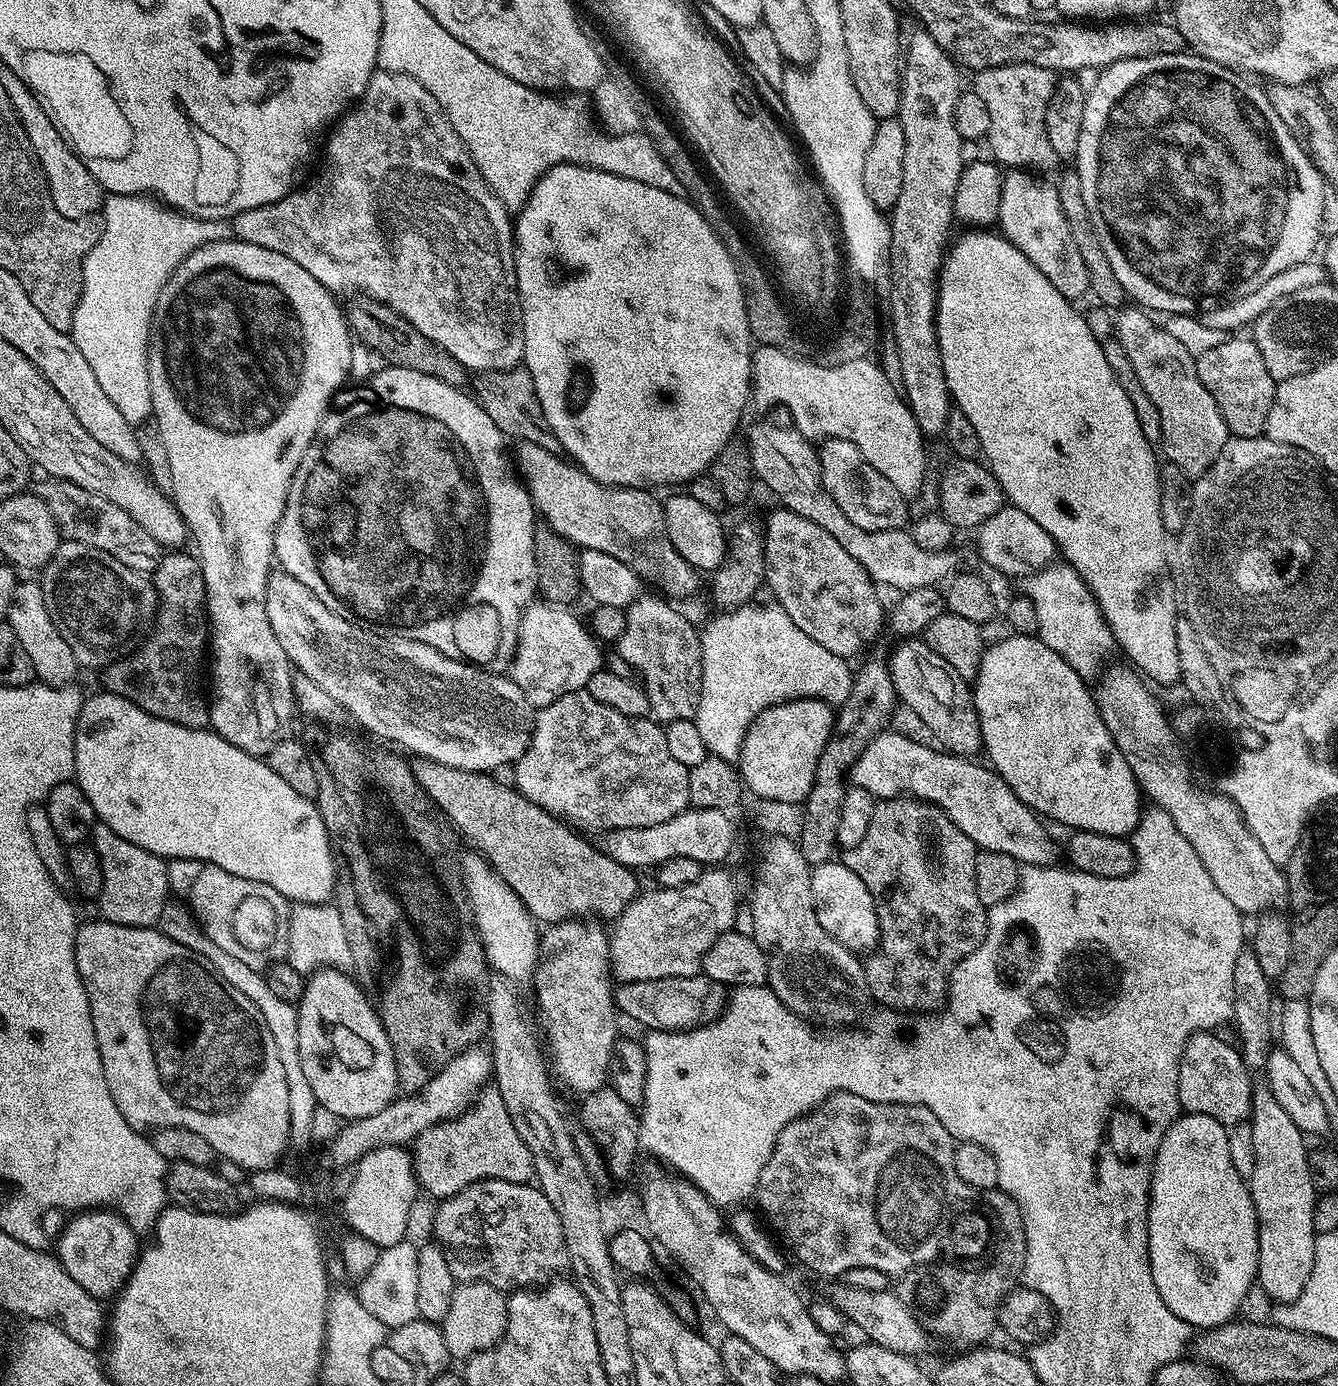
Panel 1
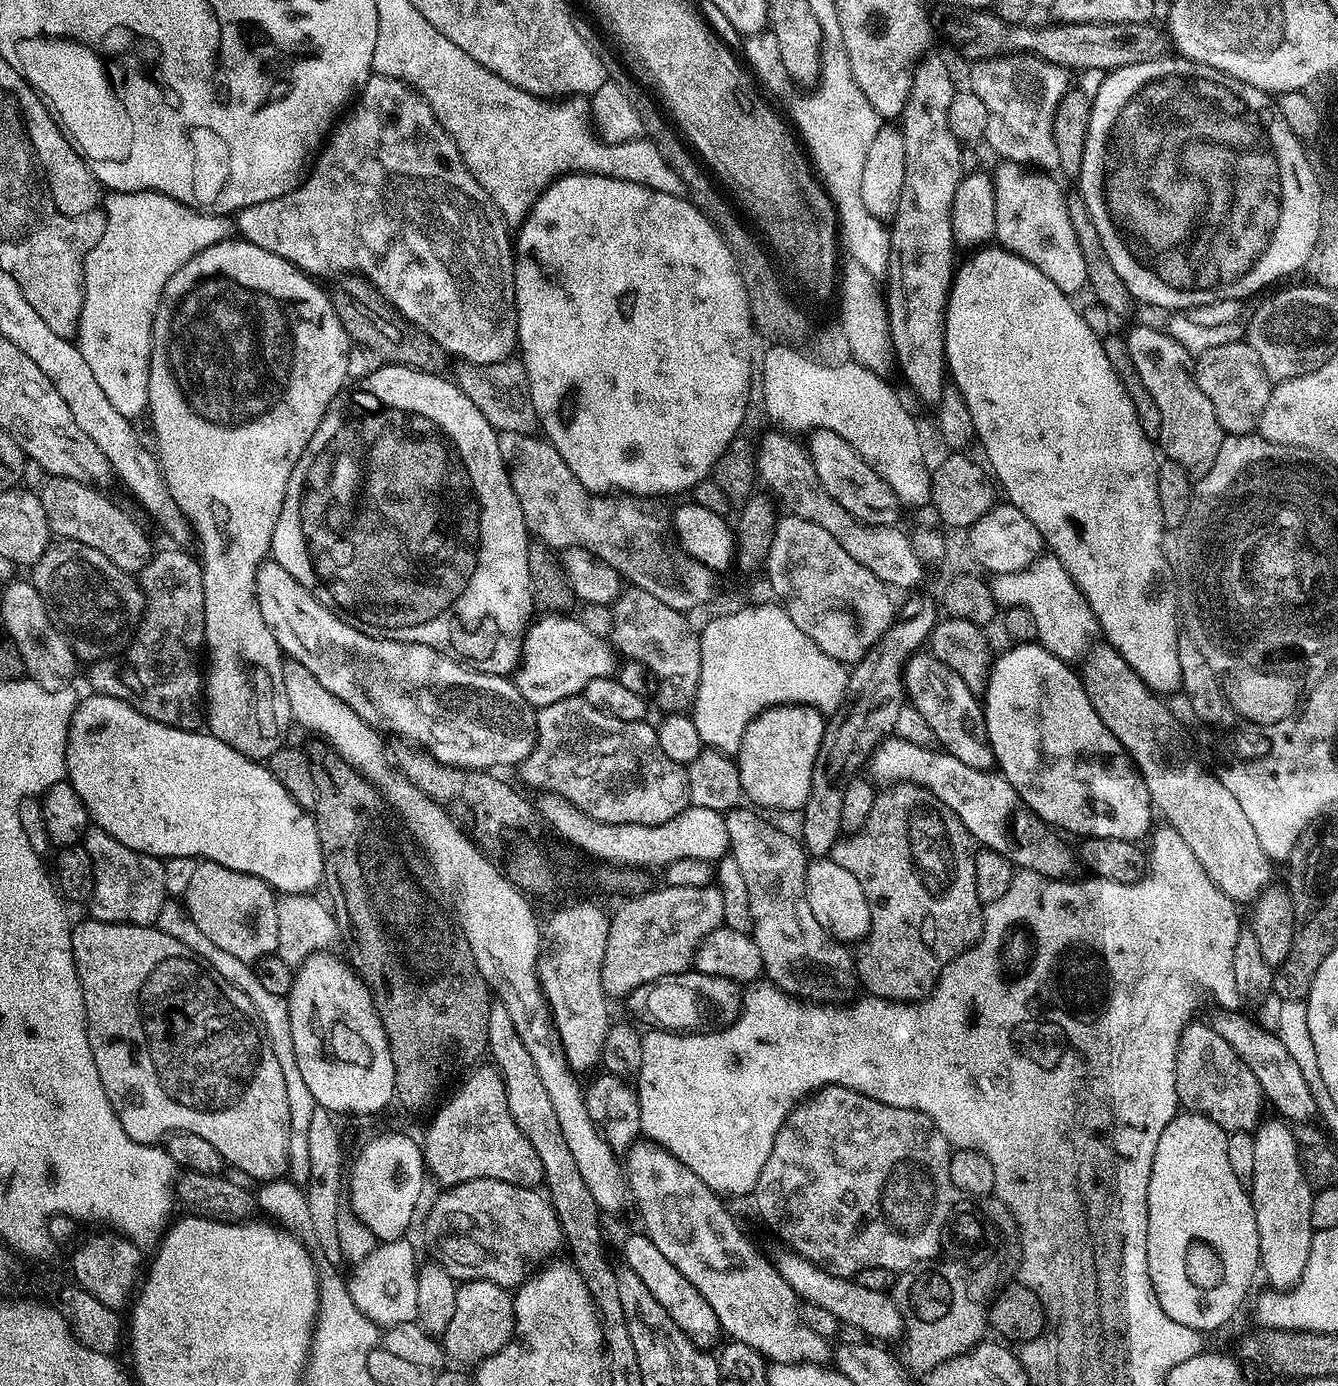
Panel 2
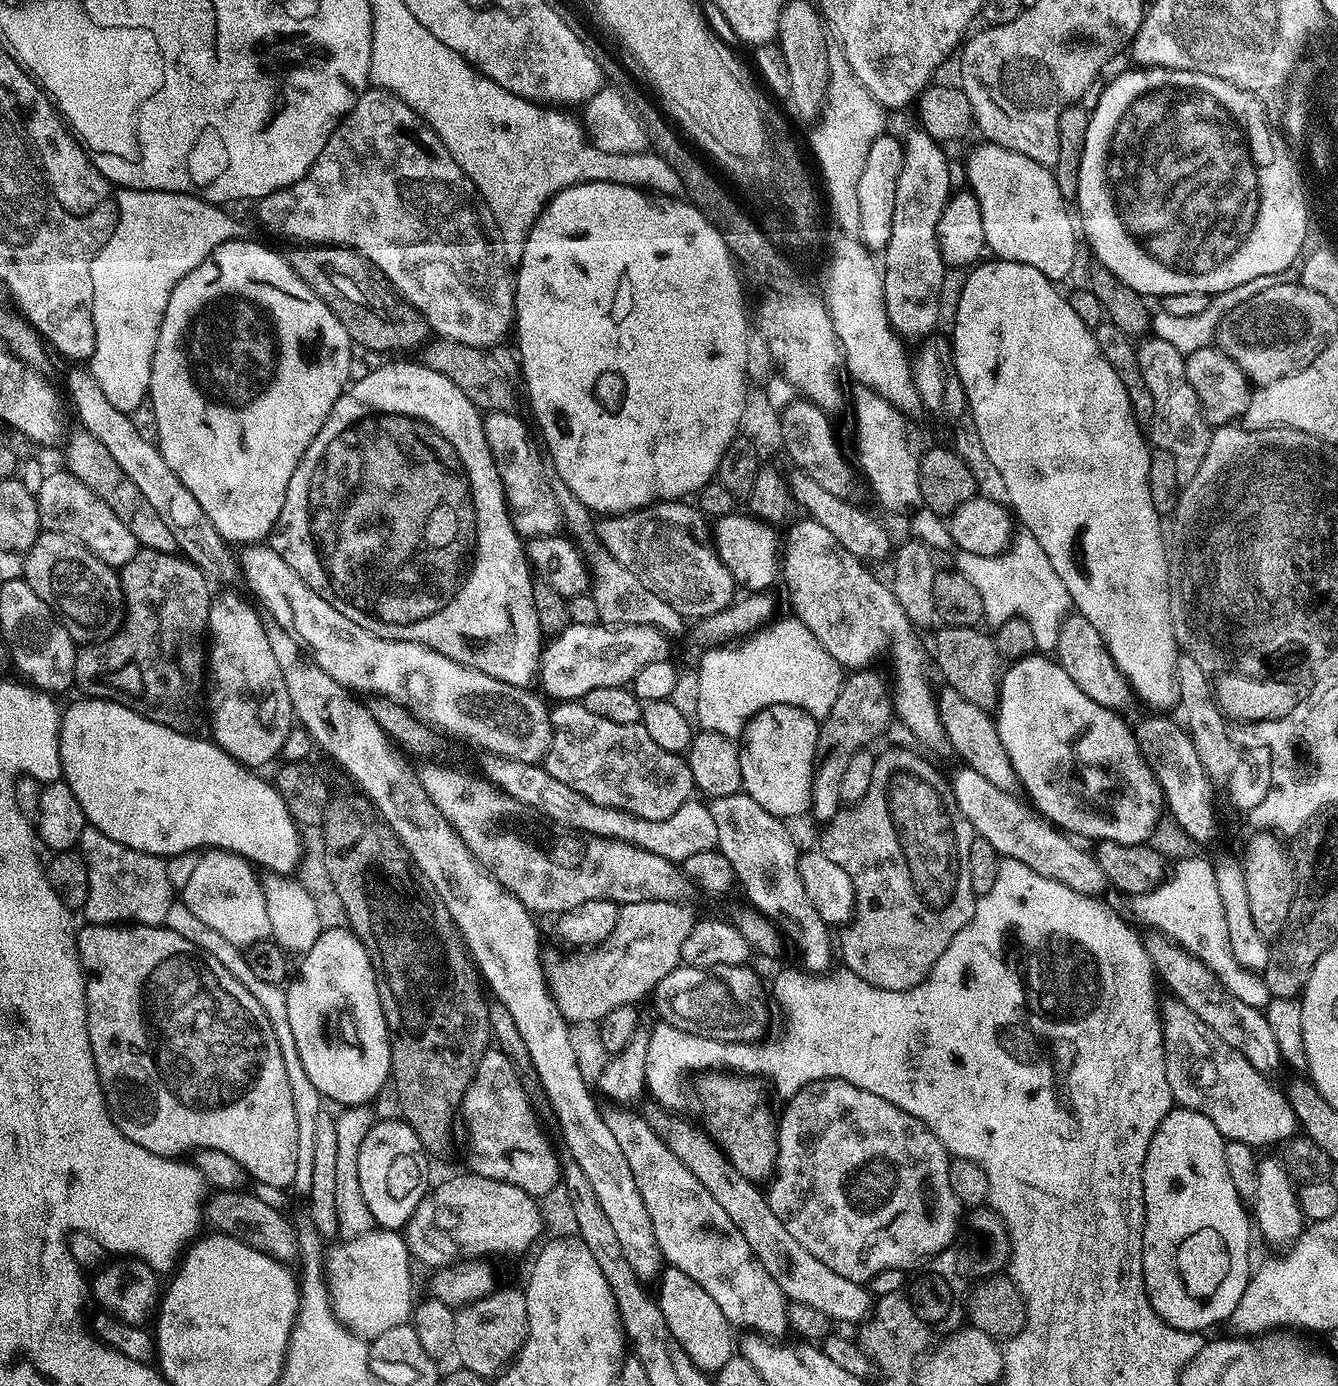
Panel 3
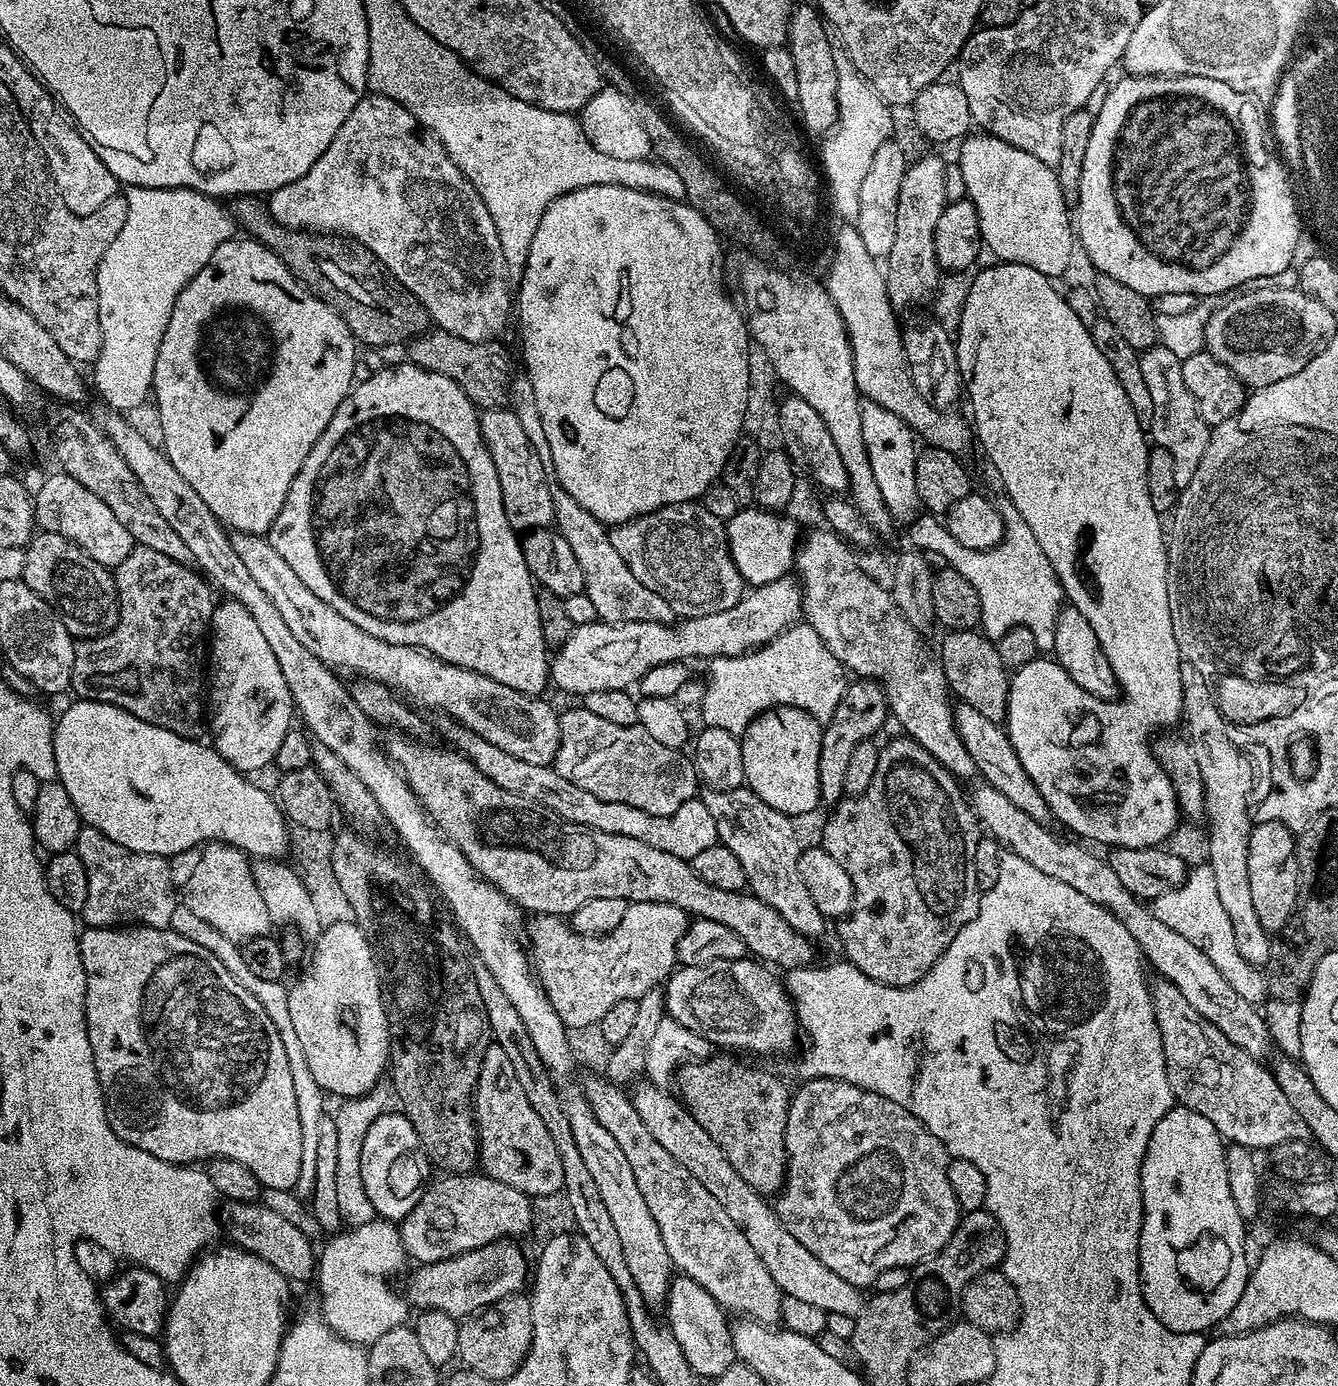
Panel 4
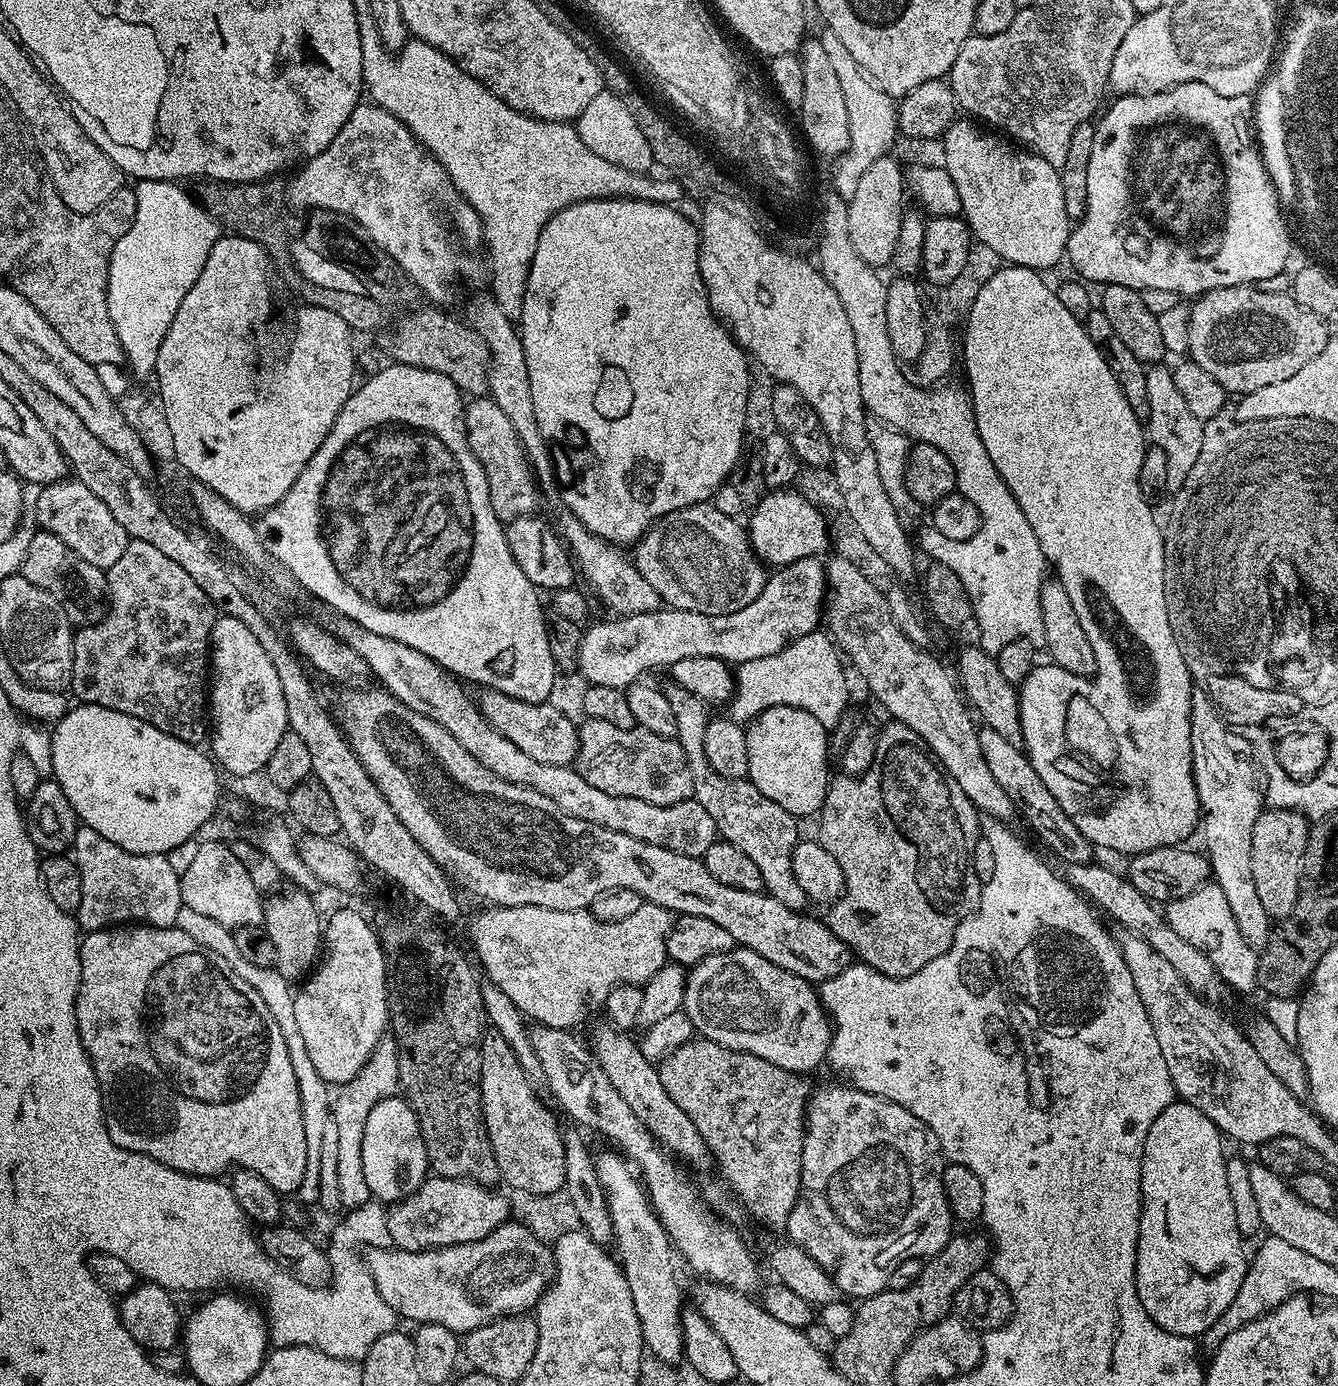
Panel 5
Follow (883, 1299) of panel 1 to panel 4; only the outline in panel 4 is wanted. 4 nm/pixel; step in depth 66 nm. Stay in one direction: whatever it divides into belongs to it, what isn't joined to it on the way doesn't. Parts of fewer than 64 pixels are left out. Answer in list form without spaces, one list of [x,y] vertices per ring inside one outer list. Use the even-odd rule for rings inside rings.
[[[637,1083],[631,1089],[630,1099],[643,1124],[650,1130],[650,1135],[674,1157],[674,1162],[682,1162],[682,1166],[686,1166],[686,1170],[690,1170],[690,1174],[694,1174],[694,1178],[698,1178],[698,1182],[702,1182],[702,1186],[706,1186],[706,1190],[718,1198],[722,1210],[730,1214],[734,1226],[746,1234],[746,1242],[750,1242],[754,1254],[762,1258],[762,1266],[770,1270],[770,1278],[774,1278],[781,1293],[818,1306],[826,1313],[859,1316],[866,1303],[865,1297],[860,1297],[863,1296],[861,1289],[846,1282],[846,1278],[838,1278],[834,1270],[822,1266],[822,1262],[818,1262],[818,1258],[814,1258],[814,1254],[810,1254],[810,1250],[806,1250],[806,1246],[802,1246],[802,1242],[798,1242],[798,1238],[786,1230],[775,1207],[759,1192],[755,1192],[750,1182],[746,1182],[746,1178],[734,1170],[734,1166],[730,1166],[730,1158],[722,1154],[722,1146],[718,1146],[718,1142],[714,1142],[714,1138],[702,1130],[700,1123],[679,1099],[671,1100],[659,1084],[643,1083]]]

